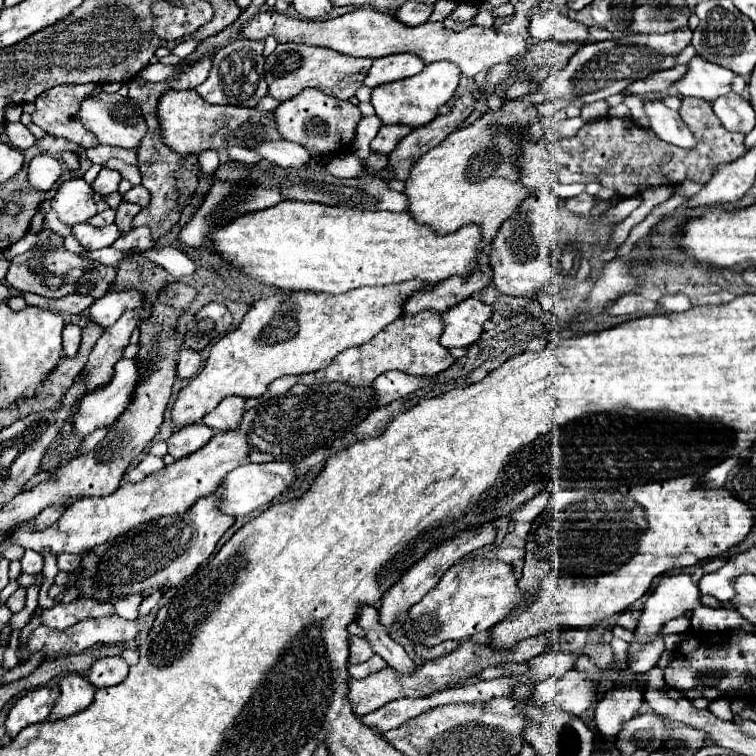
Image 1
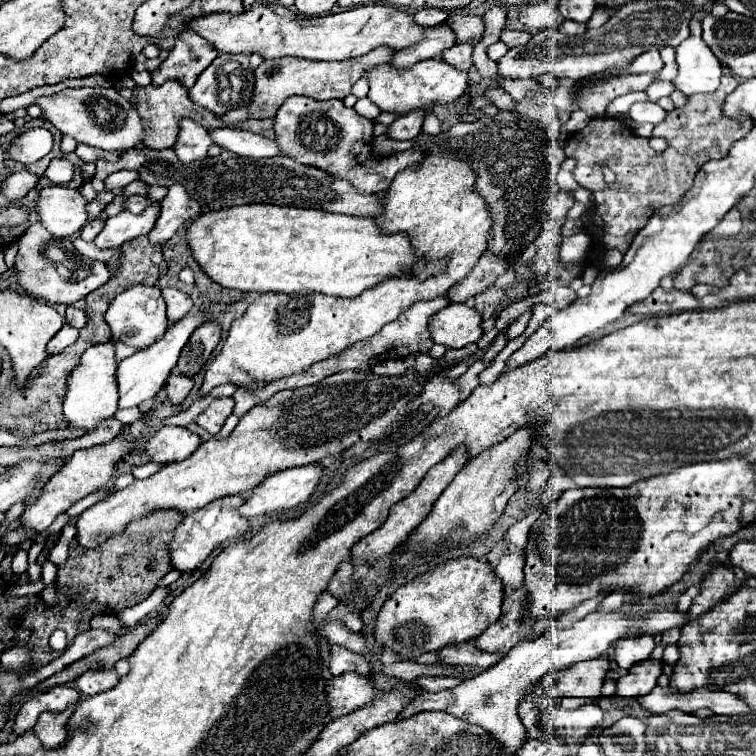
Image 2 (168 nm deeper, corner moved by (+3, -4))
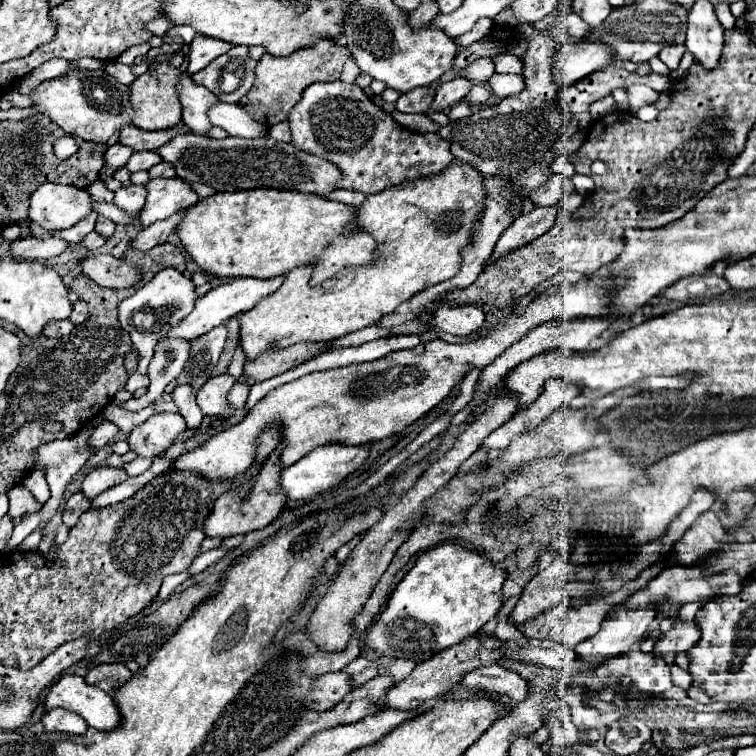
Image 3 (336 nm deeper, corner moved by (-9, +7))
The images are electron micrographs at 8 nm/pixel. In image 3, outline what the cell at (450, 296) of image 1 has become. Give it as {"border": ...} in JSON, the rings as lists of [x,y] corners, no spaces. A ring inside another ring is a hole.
{"border":[[[538,206],[532,212],[518,216],[498,238],[488,264],[496,262],[498,258],[506,256],[508,252],[522,248],[522,246],[530,244],[532,240],[540,238],[542,234],[546,234],[552,228],[552,224],[556,222],[556,210],[558,210],[556,206],[550,206],[550,208]]]}

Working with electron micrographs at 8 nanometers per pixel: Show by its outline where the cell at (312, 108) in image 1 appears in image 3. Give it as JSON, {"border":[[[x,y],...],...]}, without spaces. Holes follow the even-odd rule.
{"border":[[[340,80],[330,82],[330,84],[316,82],[308,86],[300,102],[290,110],[288,122],[292,130],[292,144],[298,150],[304,150],[304,152],[310,152],[310,154],[316,154],[316,156],[322,156],[334,162],[342,170],[342,176],[344,176],[338,186],[348,188],[348,190],[376,194],[404,180],[438,174],[454,160],[454,156],[450,154],[450,144],[442,140],[438,134],[410,132],[408,128],[394,122],[394,118],[386,110],[382,110],[374,100],[370,100],[356,84],[346,84]]]}

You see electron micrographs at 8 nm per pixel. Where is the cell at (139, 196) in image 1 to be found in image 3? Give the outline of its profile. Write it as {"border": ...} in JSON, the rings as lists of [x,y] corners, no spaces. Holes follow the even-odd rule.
{"border":[[[122,186],[114,194],[114,204],[126,210],[130,216],[138,216],[146,202],[146,186]]]}

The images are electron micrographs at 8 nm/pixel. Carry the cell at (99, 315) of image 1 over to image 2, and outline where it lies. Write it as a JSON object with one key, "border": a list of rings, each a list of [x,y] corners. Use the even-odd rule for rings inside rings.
{"border":[[[136,285],[120,293],[106,311],[106,323],[112,329],[114,341],[122,341],[134,349],[146,349],[148,345],[156,343],[168,329],[168,317],[166,317],[166,303],[162,297],[160,287],[148,287],[148,285]]]}

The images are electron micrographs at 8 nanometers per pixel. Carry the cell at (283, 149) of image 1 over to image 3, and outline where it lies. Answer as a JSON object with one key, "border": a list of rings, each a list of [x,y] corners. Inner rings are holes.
{"border":[[[220,102],[210,108],[208,118],[214,126],[226,130],[230,136],[240,136],[240,138],[264,138],[268,136],[268,128],[262,126],[260,122],[252,120],[248,112],[240,104],[226,104]]]}

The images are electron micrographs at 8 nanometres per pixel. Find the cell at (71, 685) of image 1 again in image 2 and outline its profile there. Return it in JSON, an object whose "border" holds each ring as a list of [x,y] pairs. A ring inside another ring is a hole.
{"border":[[[68,707],[64,713],[42,713],[34,725],[34,733],[40,737],[40,741],[46,745],[46,747],[58,747],[60,743],[66,741],[68,737],[68,719],[72,715],[74,707]]]}

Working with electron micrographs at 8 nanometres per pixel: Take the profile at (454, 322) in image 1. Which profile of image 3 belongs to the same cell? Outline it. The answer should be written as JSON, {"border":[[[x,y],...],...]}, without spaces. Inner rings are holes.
{"border":[[[446,300],[440,302],[436,308],[432,322],[436,324],[438,330],[456,334],[456,336],[466,336],[476,332],[486,320],[484,310],[478,304],[448,304]]]}

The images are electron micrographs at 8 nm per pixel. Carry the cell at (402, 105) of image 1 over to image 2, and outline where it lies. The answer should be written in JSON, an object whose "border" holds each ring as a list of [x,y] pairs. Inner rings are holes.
{"border":[[[434,57],[434,59],[420,61],[412,65],[410,69],[396,69],[396,67],[390,67],[390,63],[376,65],[376,67],[370,67],[364,73],[364,77],[368,79],[368,85],[370,85],[368,99],[374,105],[378,105],[382,111],[394,111],[394,113],[404,115],[418,107],[430,109],[432,105],[442,105],[442,103],[458,99],[466,91],[468,75],[444,63],[440,57]]]}

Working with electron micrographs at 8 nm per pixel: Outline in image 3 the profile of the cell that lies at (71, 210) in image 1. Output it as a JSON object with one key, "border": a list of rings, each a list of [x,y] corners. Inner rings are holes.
{"border":[[[42,184],[30,196],[30,220],[48,230],[66,230],[92,212],[88,190],[66,184]]]}

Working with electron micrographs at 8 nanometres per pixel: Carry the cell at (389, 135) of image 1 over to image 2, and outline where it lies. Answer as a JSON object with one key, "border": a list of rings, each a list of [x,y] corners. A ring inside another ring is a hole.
{"border":[[[418,109],[418,111],[410,111],[408,115],[402,115],[398,117],[390,127],[388,127],[388,135],[392,139],[398,139],[398,141],[408,141],[408,139],[414,139],[420,131],[422,131],[422,123],[424,123],[424,117],[428,115],[426,109]]]}

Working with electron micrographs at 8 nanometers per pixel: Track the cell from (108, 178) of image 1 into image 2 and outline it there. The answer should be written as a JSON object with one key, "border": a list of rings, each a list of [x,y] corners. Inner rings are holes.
{"border":[[[116,171],[104,183],[106,183],[106,189],[112,191],[116,187],[126,187],[128,183],[132,183],[136,179],[138,179],[138,173],[136,171]]]}

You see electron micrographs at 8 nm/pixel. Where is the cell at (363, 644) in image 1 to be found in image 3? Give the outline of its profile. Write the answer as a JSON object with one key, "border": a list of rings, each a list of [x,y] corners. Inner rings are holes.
{"border":[[[358,656],[354,662],[350,662],[344,672],[348,672],[352,676],[352,680],[356,680],[356,686],[362,686],[364,682],[372,680],[378,676],[378,670],[376,670],[376,662],[368,660],[368,658],[362,658]]]}

